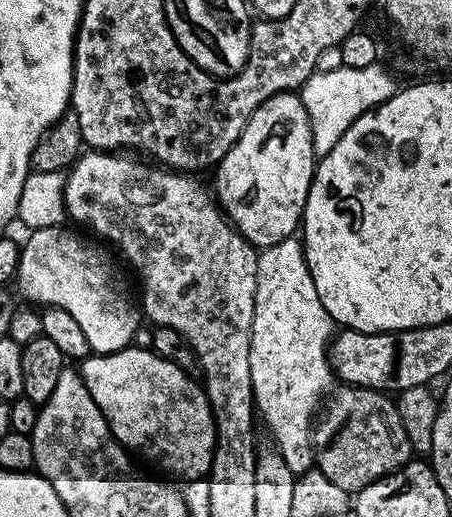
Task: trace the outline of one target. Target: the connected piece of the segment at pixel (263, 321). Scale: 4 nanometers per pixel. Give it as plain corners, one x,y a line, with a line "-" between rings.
293,236
263,247
256,260
254,324
250,340
252,400
259,421
276,441
272,441
275,449
296,476
314,466
314,419
318,407
334,386
328,363
328,344
333,337
334,323
322,300
318,300
318,288
314,288
306,264
303,241

